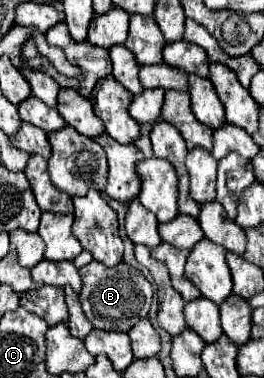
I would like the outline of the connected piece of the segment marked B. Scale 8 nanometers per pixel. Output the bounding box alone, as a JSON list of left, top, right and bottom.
[79,261,153,331]

